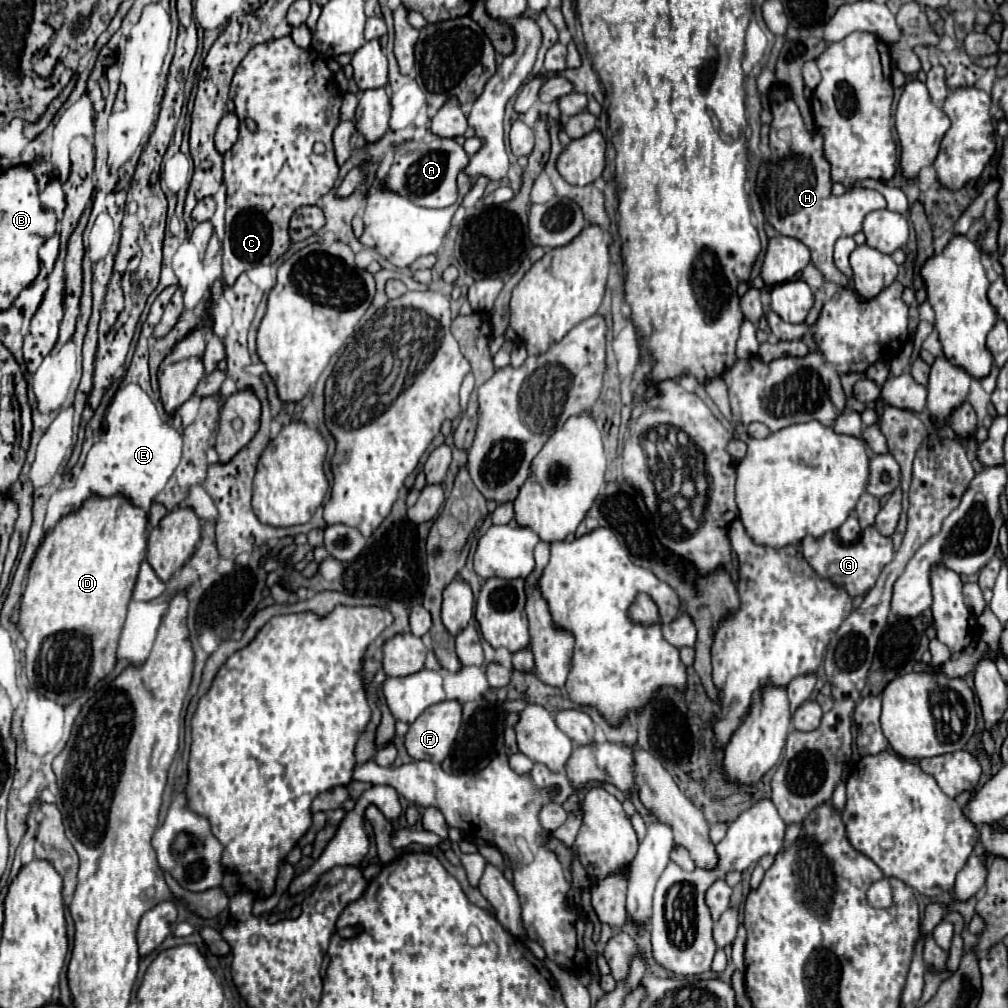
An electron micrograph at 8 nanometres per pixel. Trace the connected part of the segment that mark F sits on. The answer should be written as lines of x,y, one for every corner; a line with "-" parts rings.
445,700
429,706
405,734
405,748
413,760
443,762
451,755
461,726
461,704

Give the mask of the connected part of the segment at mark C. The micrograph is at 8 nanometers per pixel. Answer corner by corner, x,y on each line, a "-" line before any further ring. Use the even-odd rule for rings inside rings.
287,34
287,36
283,36
283,38
265,42
265,44
261,44
261,46
255,46
253,50
249,50
249,54
241,60
241,66
237,68
237,72
235,72
235,76
233,76
233,82
231,82
231,98
233,98
233,102
235,102
235,114
239,116
239,122
241,122
241,124
239,124
239,140
233,144
231,150
227,150
227,152
223,154
223,158
225,158
223,182
225,182
225,186
227,186
227,214
225,214
225,238
223,238
223,254
221,254
221,256
223,256
223,260
221,260
221,268
223,268
221,282
227,284
227,286
231,286
231,284
239,278
239,274
243,274
243,272
247,272
247,270
251,270
251,268
255,268
255,266
259,266
259,264
273,264
281,254
285,254
287,248
289,248
289,232
287,232
287,228
289,228
289,218
291,218
291,214
293,214
297,208
301,208
301,206
313,206
313,204
317,204
317,200
319,200
321,196
325,196
325,194
333,188
335,178
337,178
337,172
339,172
339,166
337,166
337,162
335,162
333,136
331,136
331,134
333,134
335,126
337,126
339,120
341,120
341,98
343,98
343,94
341,94
341,90
337,88
335,76
333,76
331,68
327,66
325,58
323,58
323,56
317,56
317,52
313,52
311,48
305,50
305,48
295,46
295,42
291,40
291,34
-
247,118
251,118
251,120
257,124
257,130
255,130
255,132
251,132
251,130
247,128
247,124
245,124
-
317,142
323,142
323,144
325,144
325,152
323,152
323,154
315,154
315,152
313,152
313,146
315,146

